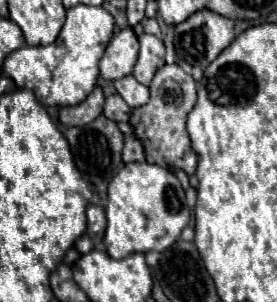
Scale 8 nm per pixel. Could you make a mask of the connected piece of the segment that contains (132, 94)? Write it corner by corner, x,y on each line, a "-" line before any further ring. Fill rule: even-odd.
126,75
126,77
118,79
118,81
114,81
114,87
116,87
116,91
120,93
120,97
122,97
132,109
142,107
142,105
148,103
148,99
150,99
148,87
142,85
142,83
138,83
132,75

